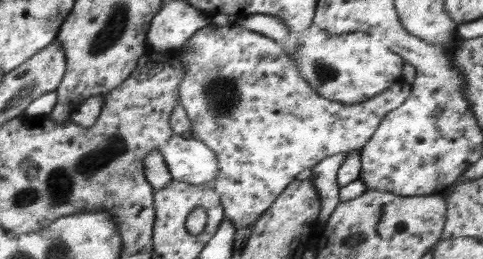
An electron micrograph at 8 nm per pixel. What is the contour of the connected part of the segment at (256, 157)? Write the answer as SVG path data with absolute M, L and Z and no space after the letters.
M241 22L232 26L229 25L229 27L217 27L216 24L208 23L206 28L194 34L189 41L186 41L186 45L187 49L179 53L184 65L184 76L180 87L180 105L186 110L190 120L192 137L198 138L216 154L218 169L216 179L213 182L213 190L220 194L221 204L225 208L225 219L229 219L230 222L234 223L236 230L242 229L242 227L246 227L251 223L256 223L268 211L273 201L289 187L296 175L302 173L304 169L313 168L325 157L364 147L372 139L373 133L377 131L385 117L394 109L402 107L402 103L408 99L408 94L411 92L410 85L396 83L393 87L385 89L377 97L362 104L347 105L325 99L321 97L321 94L314 93L314 90L301 78L297 66L291 60L287 51L284 51L283 44L280 41L265 37L260 33L252 33L252 31L244 29Z

